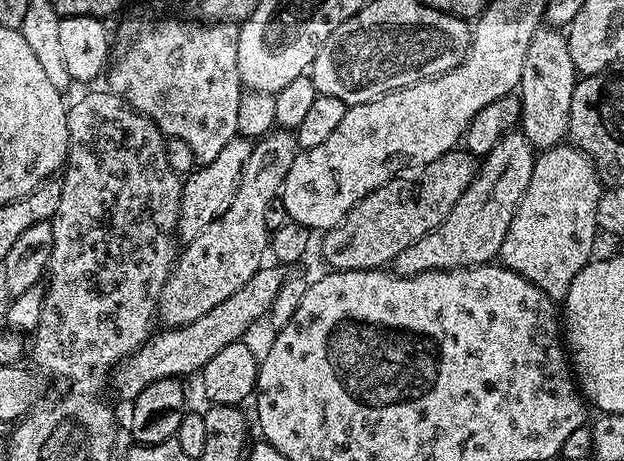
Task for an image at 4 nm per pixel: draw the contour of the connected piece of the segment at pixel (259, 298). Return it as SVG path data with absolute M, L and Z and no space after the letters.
M262 266L235 294L215 306L203 317L187 325L168 327L163 332L156 331L150 340L139 347L139 351L127 356L115 365L109 384L121 399L134 402L137 394L145 390L153 382L161 378L174 376L187 378L190 372L198 373L220 350L225 350L234 340L243 340L246 332L266 317L273 306L273 298L277 298L277 290L281 290L285 276L278 267Z

